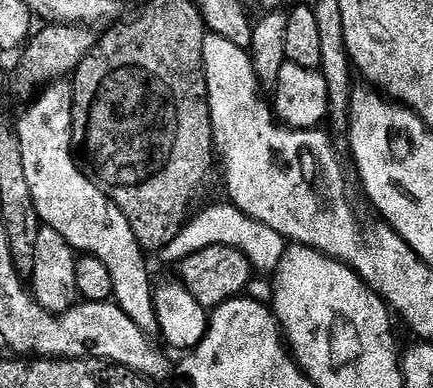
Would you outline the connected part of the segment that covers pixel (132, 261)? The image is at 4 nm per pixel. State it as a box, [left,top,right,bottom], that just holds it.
[17,79,159,336]

